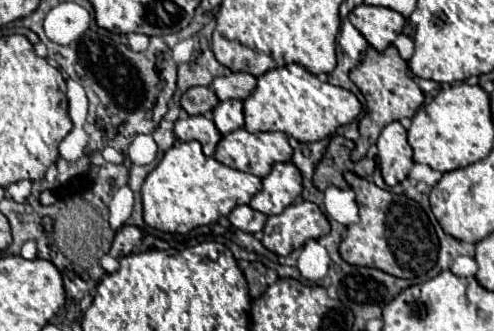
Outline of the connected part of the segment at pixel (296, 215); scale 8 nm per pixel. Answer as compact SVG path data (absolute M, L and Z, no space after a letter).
M298 200L282 214L268 216L262 230L262 244L278 254L288 256L292 250L302 248L308 240L316 240L330 232L328 218L314 202Z

